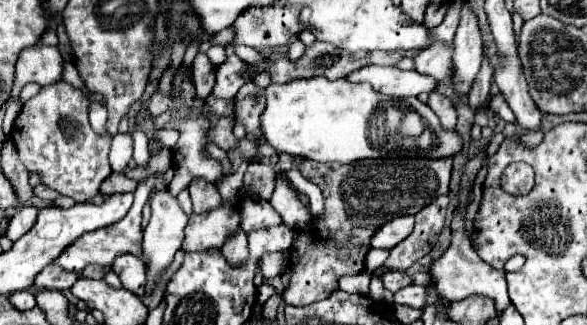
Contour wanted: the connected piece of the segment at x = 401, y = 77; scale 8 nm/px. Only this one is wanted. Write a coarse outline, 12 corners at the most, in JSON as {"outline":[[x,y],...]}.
{"outline":[[369,65],[347,77],[383,95],[433,93],[437,79],[417,71]]}

